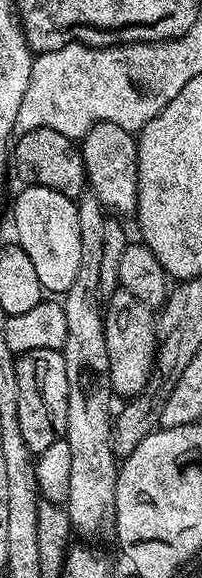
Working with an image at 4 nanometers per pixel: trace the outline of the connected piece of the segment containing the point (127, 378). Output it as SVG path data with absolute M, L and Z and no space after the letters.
M122 287L105 300L102 311L105 346L111 363L111 391L116 397L136 396L145 386L153 366L156 313Z

